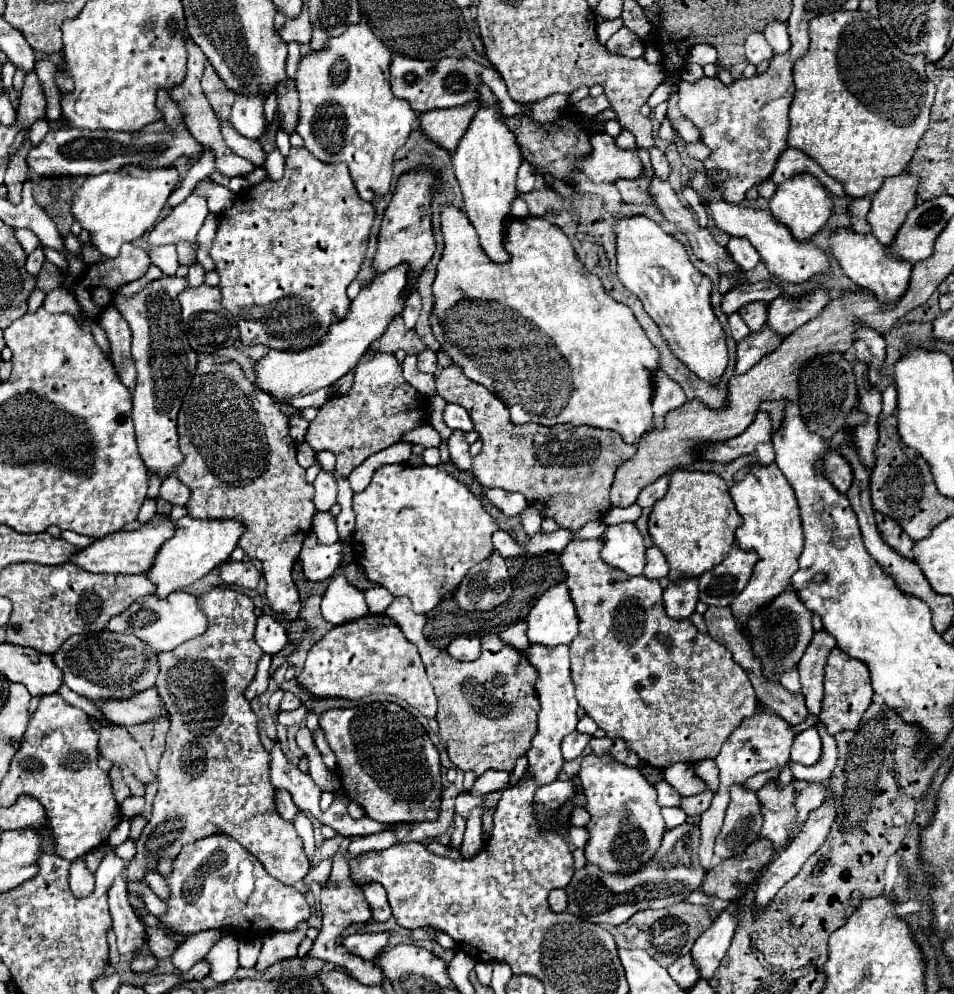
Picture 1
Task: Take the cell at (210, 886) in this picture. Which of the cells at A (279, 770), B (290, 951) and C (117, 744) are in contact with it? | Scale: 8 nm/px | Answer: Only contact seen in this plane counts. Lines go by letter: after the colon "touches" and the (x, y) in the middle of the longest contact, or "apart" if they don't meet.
A: apart
B: touches (283, 931)
C: apart

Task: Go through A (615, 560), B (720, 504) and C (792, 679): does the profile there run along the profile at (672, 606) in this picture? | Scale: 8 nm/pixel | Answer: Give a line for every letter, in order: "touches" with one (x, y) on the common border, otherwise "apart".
A: apart
B: touches (684, 578)
C: apart

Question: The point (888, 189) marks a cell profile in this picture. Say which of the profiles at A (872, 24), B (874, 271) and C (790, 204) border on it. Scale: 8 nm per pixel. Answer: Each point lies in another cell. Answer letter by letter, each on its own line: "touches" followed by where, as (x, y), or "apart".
A: touches (885, 180)
B: touches (878, 239)
C: apart

